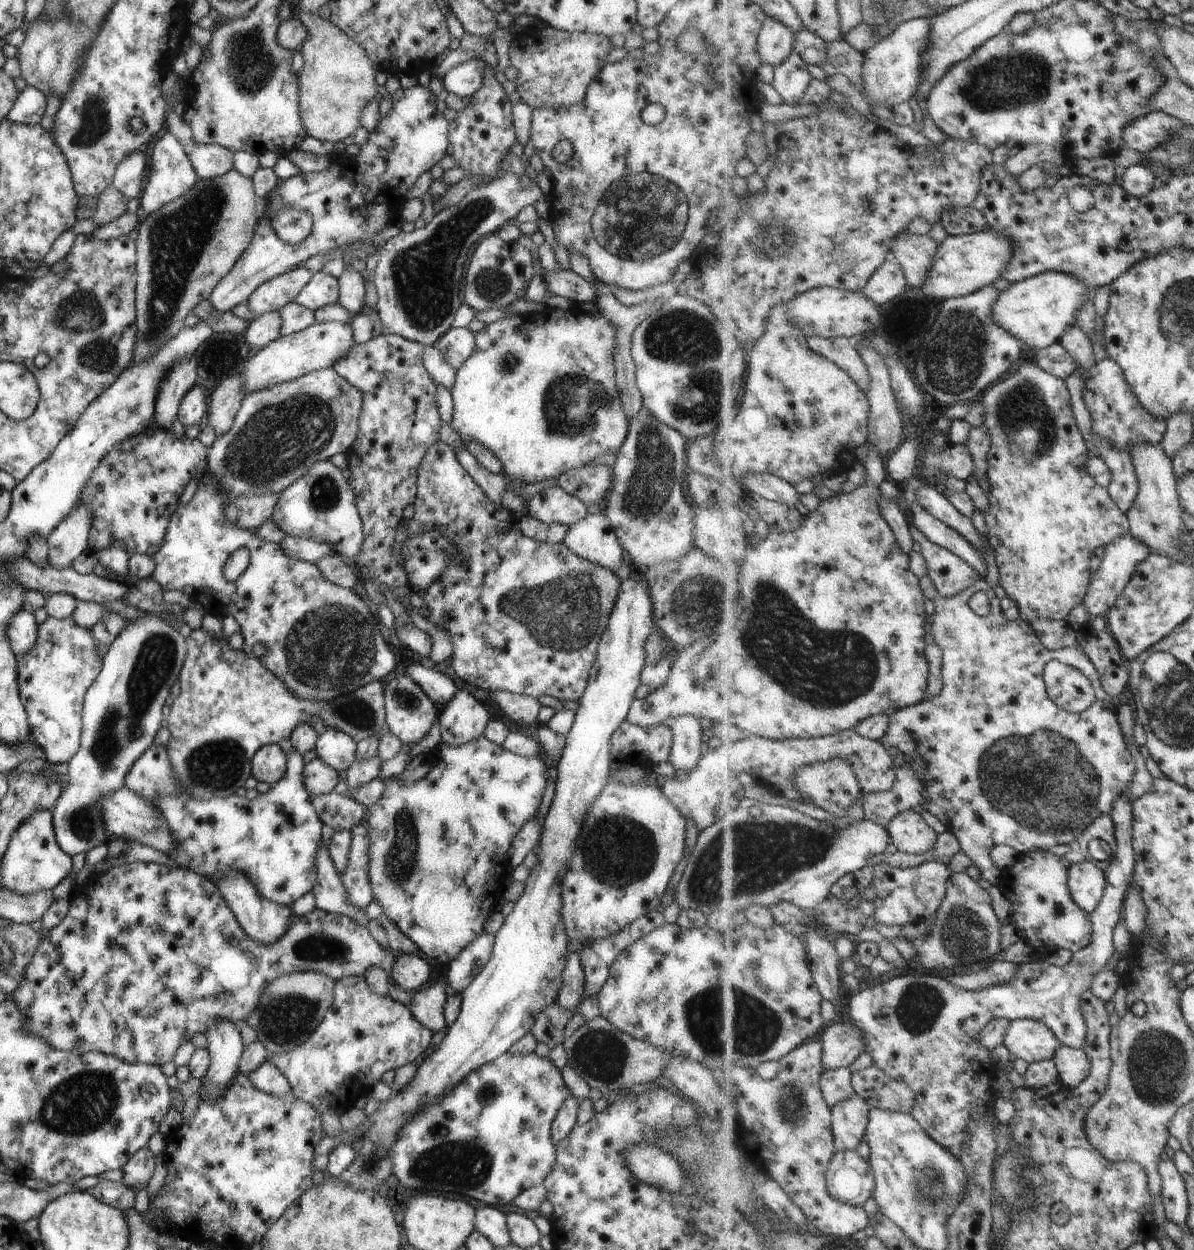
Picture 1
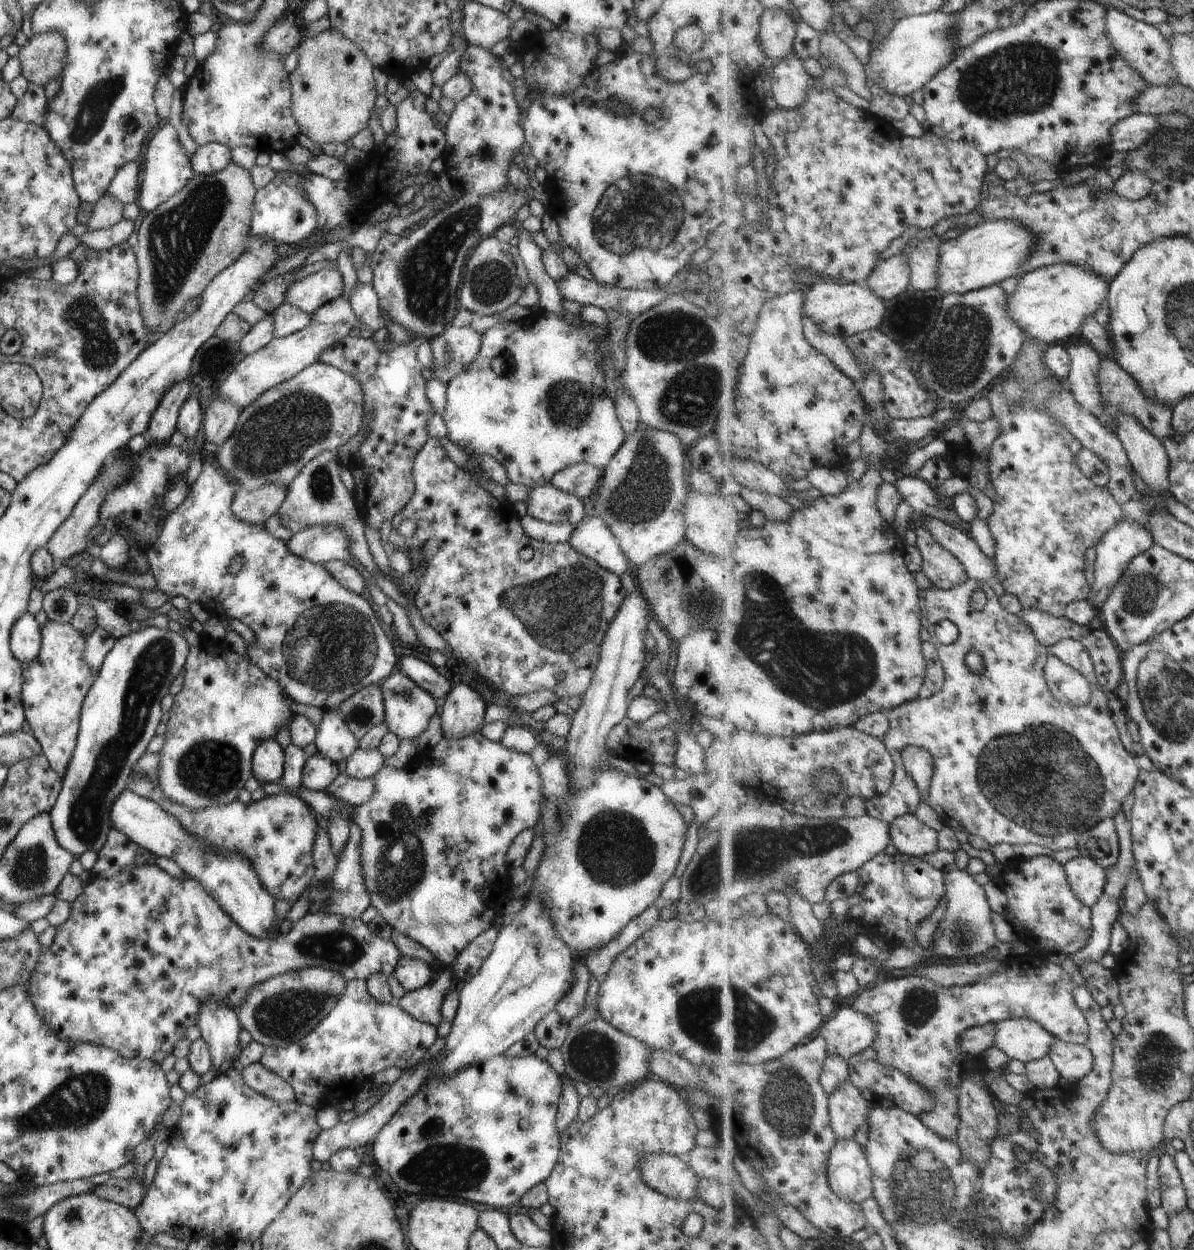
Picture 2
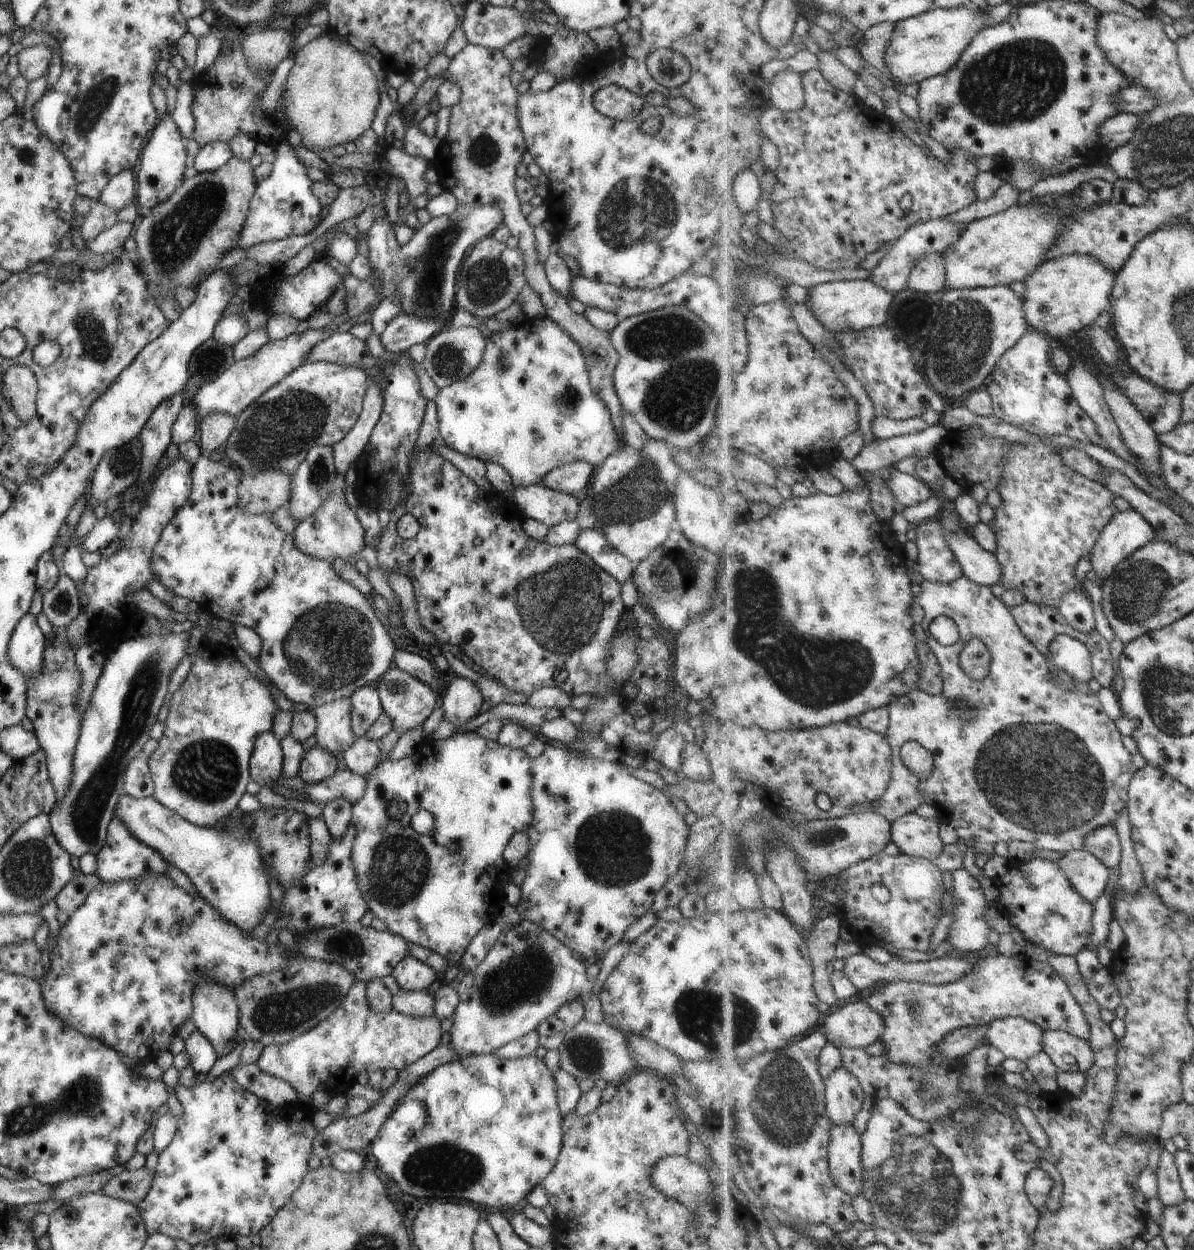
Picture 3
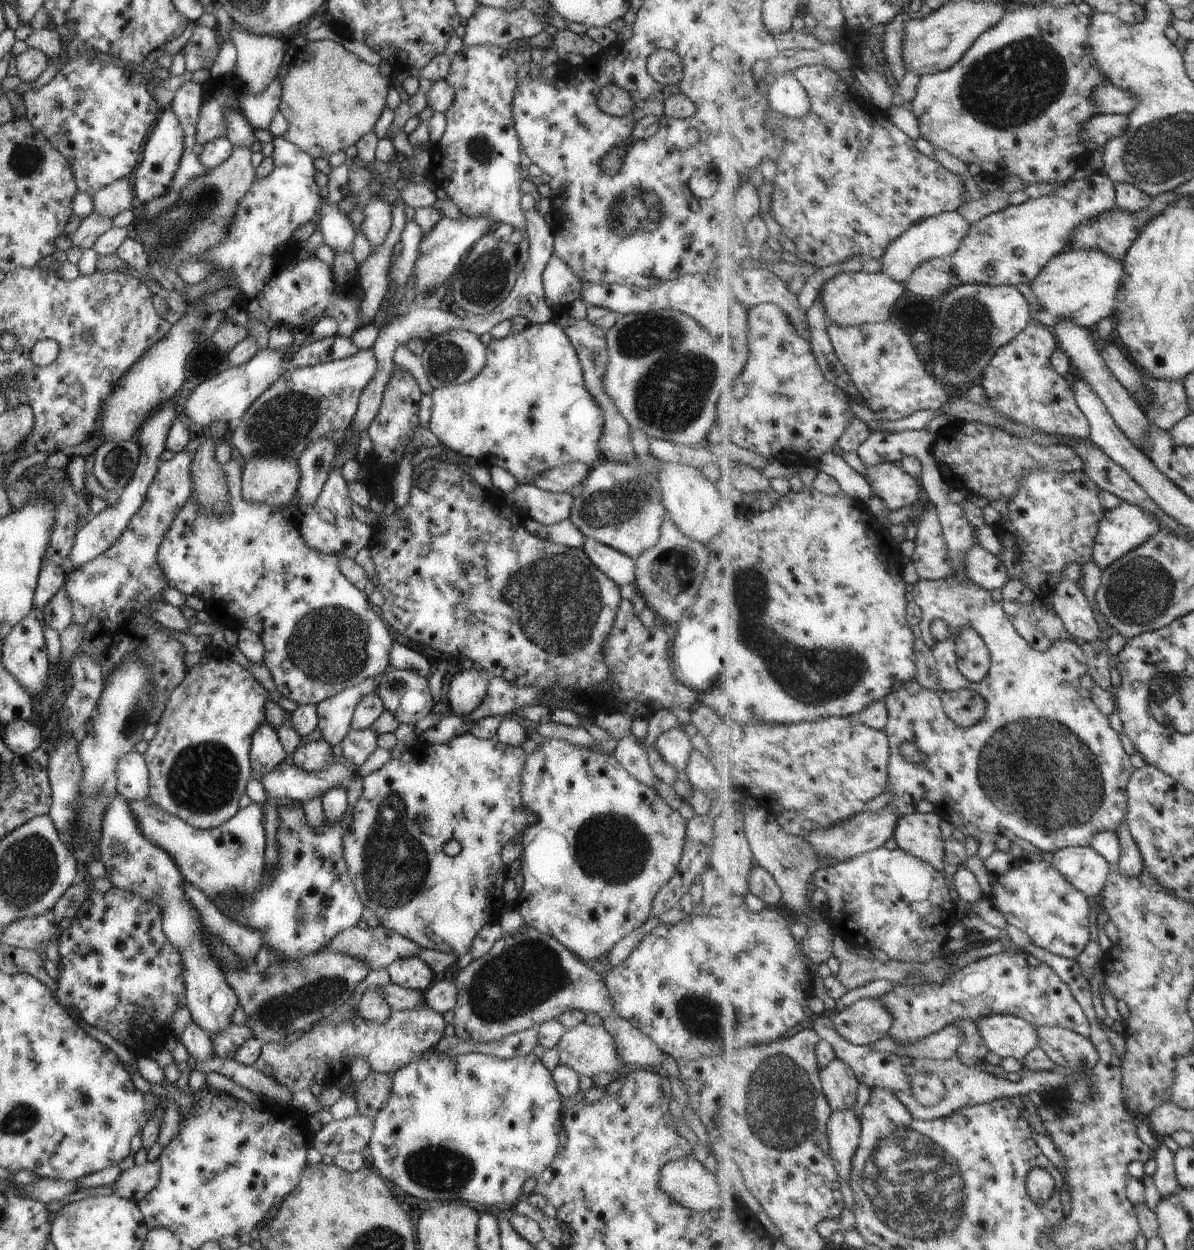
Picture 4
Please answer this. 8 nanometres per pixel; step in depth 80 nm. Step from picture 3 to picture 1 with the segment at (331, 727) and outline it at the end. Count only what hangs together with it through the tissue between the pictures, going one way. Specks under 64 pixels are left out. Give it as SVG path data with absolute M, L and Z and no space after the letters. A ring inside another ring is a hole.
M331 727L324 729L325 731L316 738L316 756L337 772L347 770L356 755L356 742L340 730Z

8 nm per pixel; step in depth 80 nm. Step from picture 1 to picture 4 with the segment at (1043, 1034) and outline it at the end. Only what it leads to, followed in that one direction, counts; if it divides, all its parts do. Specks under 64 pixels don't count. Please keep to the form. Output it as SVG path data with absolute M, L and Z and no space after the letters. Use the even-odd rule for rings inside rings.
M993 1014L976 1023L983 1042L1002 1058L1024 1059L1039 1045L1036 1026L1026 1019L1007 1014Z

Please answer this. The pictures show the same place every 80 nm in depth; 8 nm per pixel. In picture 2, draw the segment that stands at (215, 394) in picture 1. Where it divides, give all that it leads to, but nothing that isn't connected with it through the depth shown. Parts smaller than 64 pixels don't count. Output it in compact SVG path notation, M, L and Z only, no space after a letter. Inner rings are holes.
M213 398L202 412L198 441L205 440L217 446L223 444L237 423L238 414L235 404Z

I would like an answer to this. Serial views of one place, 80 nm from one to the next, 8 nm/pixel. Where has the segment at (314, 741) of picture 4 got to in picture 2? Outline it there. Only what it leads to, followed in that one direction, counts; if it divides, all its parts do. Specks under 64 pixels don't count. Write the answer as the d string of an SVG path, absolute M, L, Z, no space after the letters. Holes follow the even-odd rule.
M317 752L305 760L300 785L307 790L324 791L337 774L337 764Z

